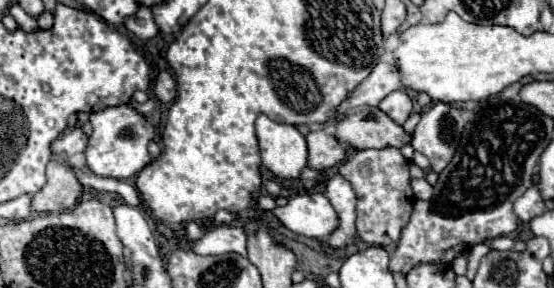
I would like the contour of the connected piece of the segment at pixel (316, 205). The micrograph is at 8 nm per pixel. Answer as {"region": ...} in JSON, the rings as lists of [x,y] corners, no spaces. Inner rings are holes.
{"region":[[[321,192],[293,196],[287,206],[271,210],[279,222],[295,234],[323,240],[339,224],[331,202]]]}

